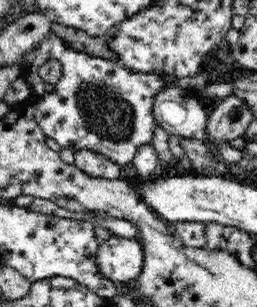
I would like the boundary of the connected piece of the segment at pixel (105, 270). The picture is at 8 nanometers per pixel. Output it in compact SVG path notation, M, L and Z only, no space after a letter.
M113 235L102 241L95 251L95 266L112 282L128 282L138 278L144 266L144 251L138 239Z

